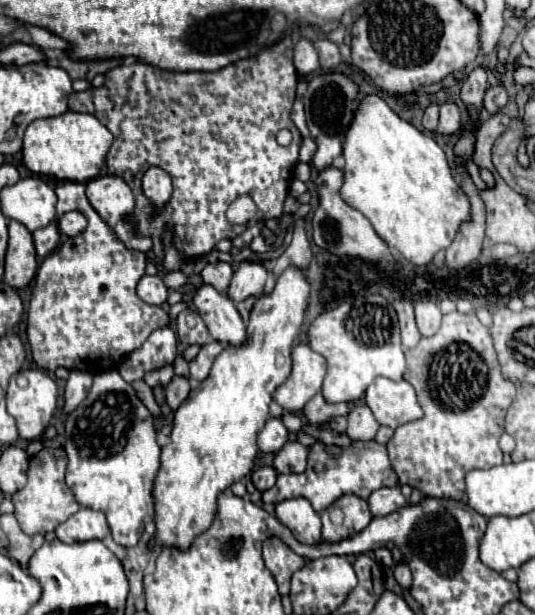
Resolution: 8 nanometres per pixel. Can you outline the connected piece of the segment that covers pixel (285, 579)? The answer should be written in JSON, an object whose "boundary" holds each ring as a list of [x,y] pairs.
{"boundary":[[[269,537],[263,541],[263,561],[267,569],[273,573],[281,595],[289,593],[291,575],[305,563],[305,559],[291,551],[279,537]]]}

